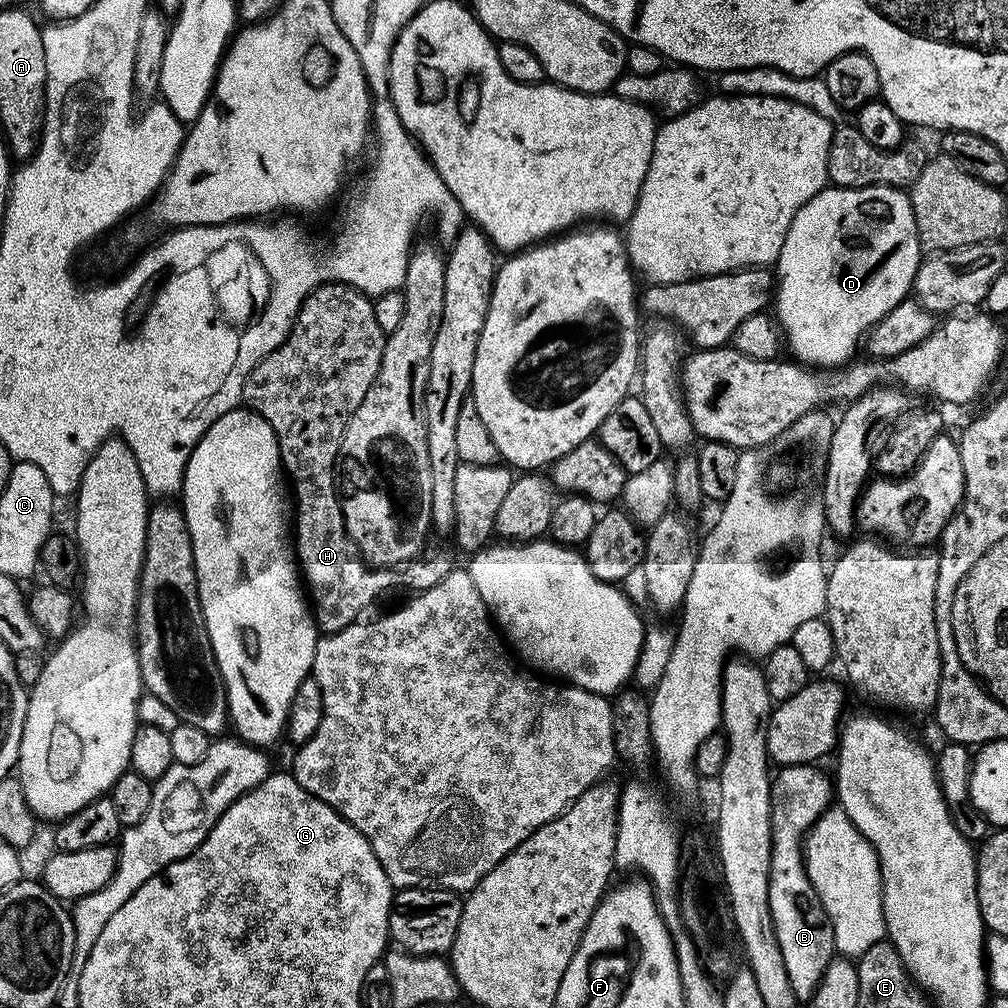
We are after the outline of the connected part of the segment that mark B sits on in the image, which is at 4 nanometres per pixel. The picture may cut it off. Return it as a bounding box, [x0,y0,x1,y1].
[768,764,837,1001]

